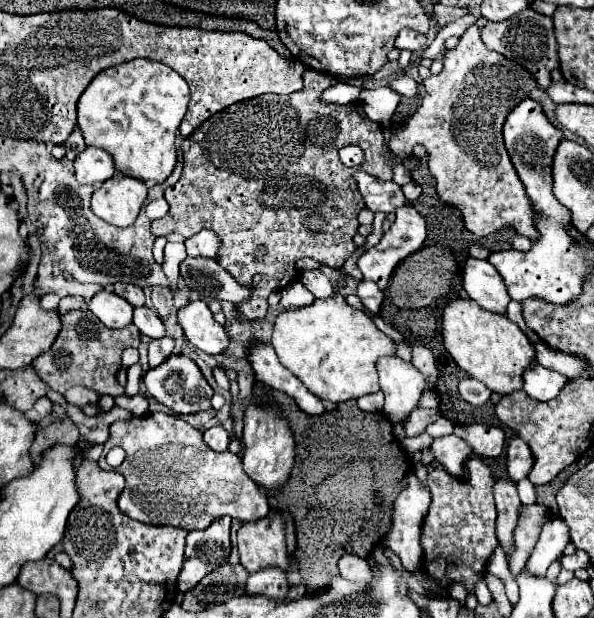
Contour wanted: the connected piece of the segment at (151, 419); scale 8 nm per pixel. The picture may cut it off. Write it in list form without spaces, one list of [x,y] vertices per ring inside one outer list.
[[[153,413],[143,419],[133,421],[115,421],[109,427],[109,439],[103,443],[103,455],[98,459],[98,465],[103,470],[110,470],[106,463],[107,451],[111,447],[123,447],[125,449],[125,461],[117,467],[117,471],[125,477],[125,489],[117,499],[119,509],[129,515],[131,519],[137,519],[141,523],[157,523],[155,515],[161,515],[163,525],[175,525],[185,531],[203,529],[215,519],[229,515],[239,521],[257,521],[267,515],[269,503],[261,487],[243,471],[241,453],[227,451],[213,451],[203,443],[203,433],[195,427],[191,427],[187,421],[183,421],[177,415],[169,413]]]

